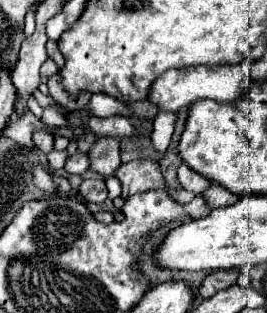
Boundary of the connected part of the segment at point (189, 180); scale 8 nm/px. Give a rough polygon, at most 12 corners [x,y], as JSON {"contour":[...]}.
{"contour":[[185,163],[177,169],[181,187],[203,193],[211,185]]}

